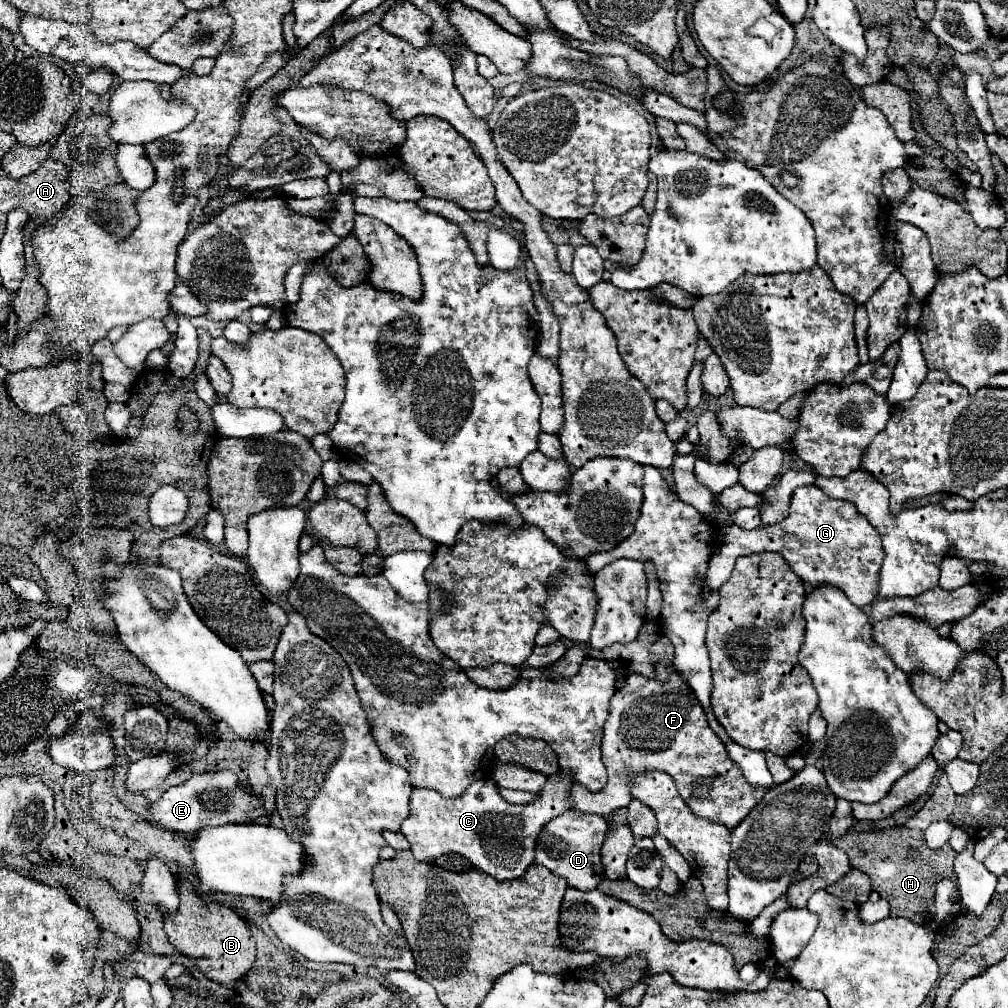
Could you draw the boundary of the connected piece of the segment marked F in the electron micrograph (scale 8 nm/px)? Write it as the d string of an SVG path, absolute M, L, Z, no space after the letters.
M672 671L668 681L664 683L658 681L656 677L644 677L638 673L632 673L626 677L624 685L614 693L610 701L610 717L604 725L604 739L602 739L602 761L608 769L606 787L600 793L588 793L588 789L572 785L570 787L572 809L584 811L584 813L598 813L606 817L610 811L618 807L626 807L632 801L630 787L636 775L642 775L644 771L664 771L674 779L684 803L688 803L694 815L700 815L712 823L720 823L728 829L734 829L766 793L766 789L754 787L744 779L736 763L728 757L722 741L710 729L696 695L680 679L676 671Z

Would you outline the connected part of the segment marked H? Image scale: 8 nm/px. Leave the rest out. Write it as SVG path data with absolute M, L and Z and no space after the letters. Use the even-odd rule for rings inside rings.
M890 827L870 833L858 833L850 829L844 837L830 837L830 839L838 849L844 849L854 869L860 869L870 877L872 889L882 899L890 901L892 917L894 915L908 917L920 925L930 925L936 919L936 901L934 901L936 883L940 879L956 879L952 869L952 859L958 853L948 843L940 849L928 849L924 841L924 831L908 827ZM910 847L918 849L918 857L914 861L906 857Z

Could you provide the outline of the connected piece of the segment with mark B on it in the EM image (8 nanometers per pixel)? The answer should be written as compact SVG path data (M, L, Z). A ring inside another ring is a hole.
M188 881L178 885L180 907L176 913L164 919L168 941L174 949L194 961L194 965L214 983L234 987L234 983L250 973L256 961L256 943L248 929L248 923L226 905L208 905L200 899Z

